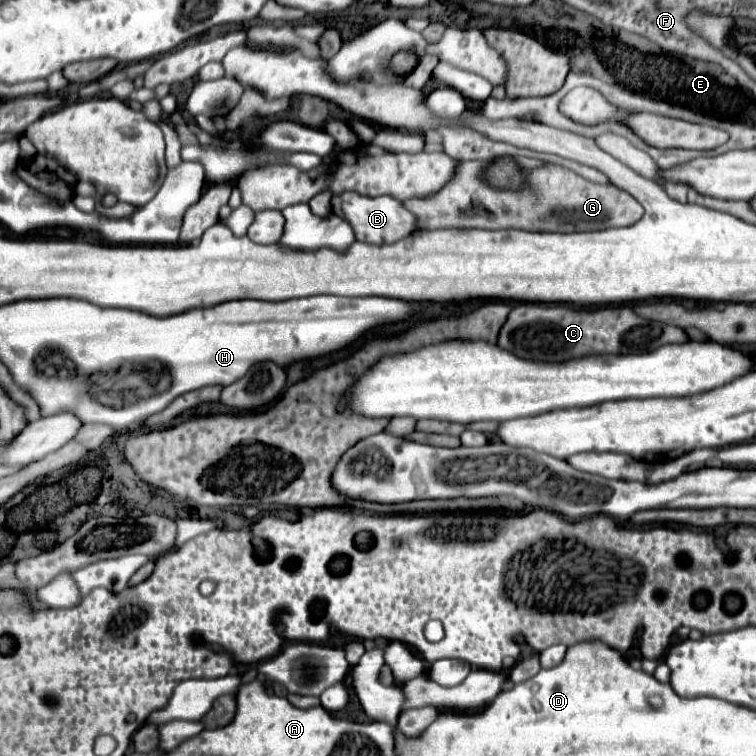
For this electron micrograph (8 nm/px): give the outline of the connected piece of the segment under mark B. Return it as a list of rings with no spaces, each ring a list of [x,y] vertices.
[[[346,191],[346,193],[336,195],[336,197],[340,197],[344,219],[352,225],[356,239],[362,243],[374,243],[374,245],[394,243],[394,241],[400,241],[400,239],[418,231],[416,215],[412,211],[408,211],[402,205],[402,201],[396,201],[394,197],[388,197],[388,195],[364,197],[364,195],[352,193],[352,191]]]

